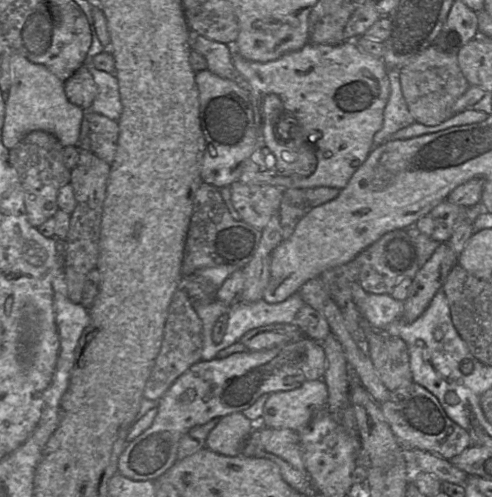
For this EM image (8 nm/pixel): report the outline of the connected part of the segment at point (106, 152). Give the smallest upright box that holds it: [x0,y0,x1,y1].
[84,111,118,164]

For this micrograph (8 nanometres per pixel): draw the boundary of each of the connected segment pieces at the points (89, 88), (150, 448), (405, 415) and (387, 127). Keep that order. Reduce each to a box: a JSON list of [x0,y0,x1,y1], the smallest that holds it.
[[64,65,97,110],[117,336,324,481],[379,382,472,460],[373,69,415,148]]

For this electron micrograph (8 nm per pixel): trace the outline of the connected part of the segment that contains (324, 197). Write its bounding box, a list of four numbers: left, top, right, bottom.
[277,187,339,239]

